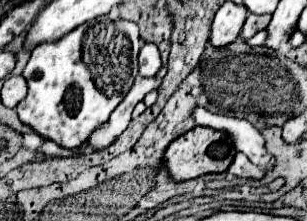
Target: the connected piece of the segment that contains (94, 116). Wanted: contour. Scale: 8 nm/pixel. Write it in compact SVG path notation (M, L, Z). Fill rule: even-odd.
M109 17L79 25L73 33L61 37L61 41L37 45L23 69L27 97L17 105L21 123L59 147L81 147L91 139L95 129L109 121L113 109L129 93L137 77L139 49L139 27L131 21Z

